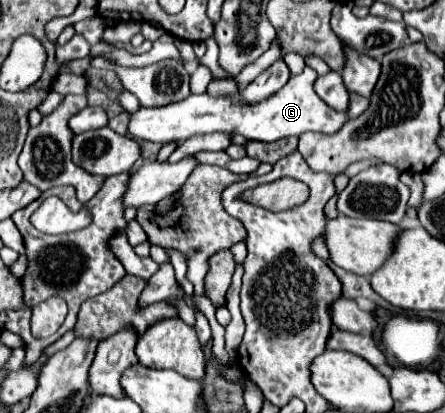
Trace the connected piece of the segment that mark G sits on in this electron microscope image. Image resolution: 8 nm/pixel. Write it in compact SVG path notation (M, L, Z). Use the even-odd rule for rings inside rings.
M304 67L304 71L292 77L278 93L264 99L256 105L240 105L236 97L210 97L208 93L190 95L184 101L152 107L152 109L138 109L130 115L128 133L140 141L152 143L168 143L168 141L184 141L188 135L196 133L212 133L212 131L234 131L254 141L280 141L286 137L300 137L306 131L316 131L324 135L332 135L342 129L346 123L346 113L332 111L318 95L312 91L312 83L316 81L316 71L312 67Z

